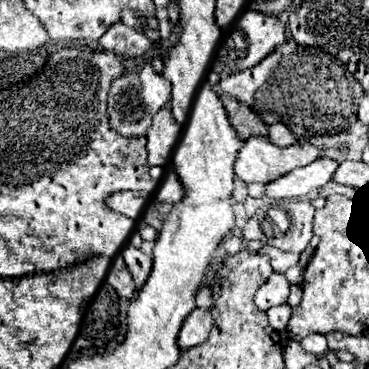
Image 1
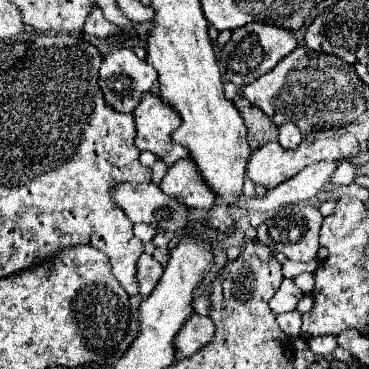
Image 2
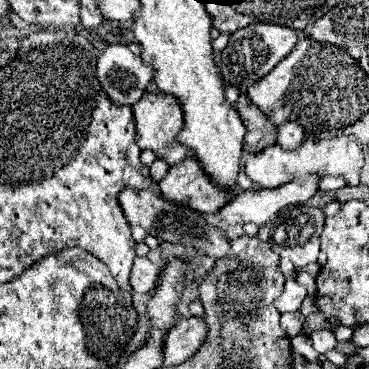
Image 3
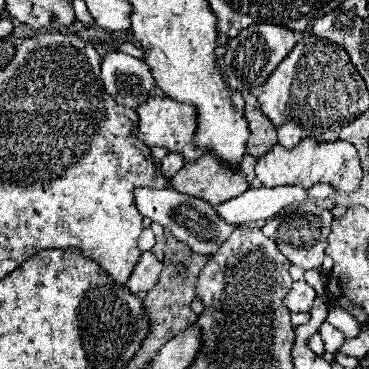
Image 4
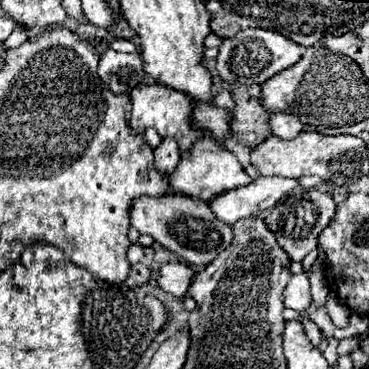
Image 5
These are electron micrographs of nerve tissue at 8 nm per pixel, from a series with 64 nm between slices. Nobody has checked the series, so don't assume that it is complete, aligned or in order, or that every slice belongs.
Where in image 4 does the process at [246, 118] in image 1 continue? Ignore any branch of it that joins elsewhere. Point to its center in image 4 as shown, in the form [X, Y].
[261, 141]

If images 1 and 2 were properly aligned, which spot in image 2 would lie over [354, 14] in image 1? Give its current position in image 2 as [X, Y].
[363, 25]

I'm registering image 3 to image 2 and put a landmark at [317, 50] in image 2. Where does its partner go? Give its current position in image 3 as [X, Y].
[319, 46]

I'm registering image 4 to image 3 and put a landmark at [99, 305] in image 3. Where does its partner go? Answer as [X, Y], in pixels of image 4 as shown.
[97, 308]

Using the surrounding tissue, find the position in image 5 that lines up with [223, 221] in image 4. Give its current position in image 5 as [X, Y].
[224, 224]

